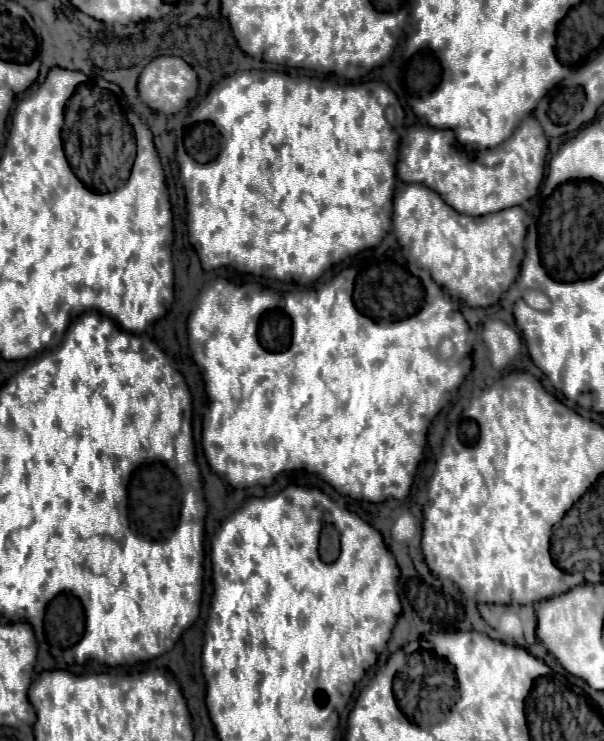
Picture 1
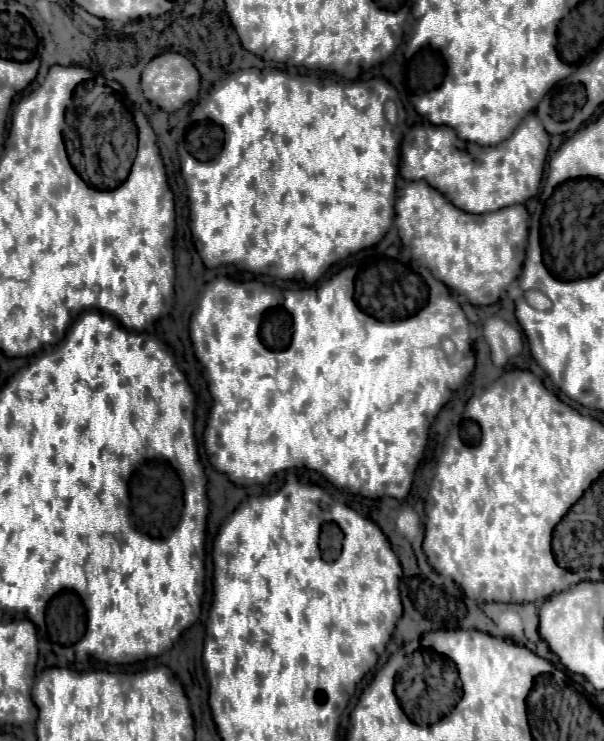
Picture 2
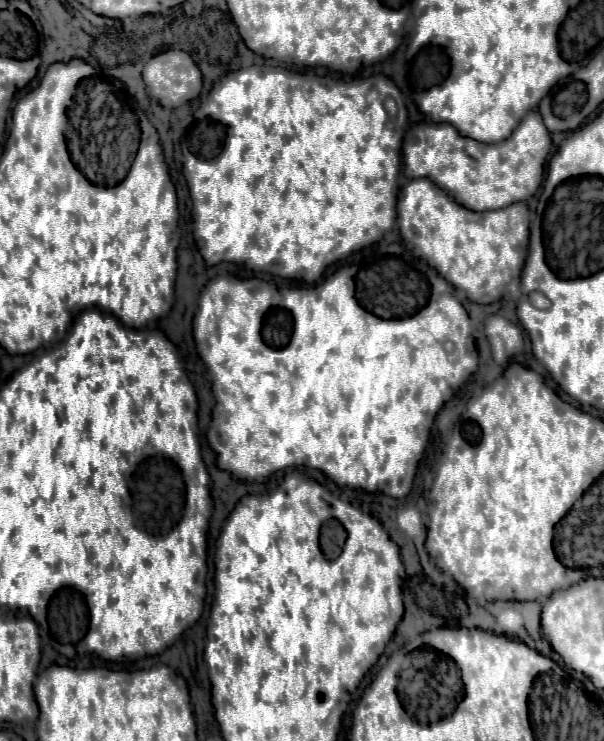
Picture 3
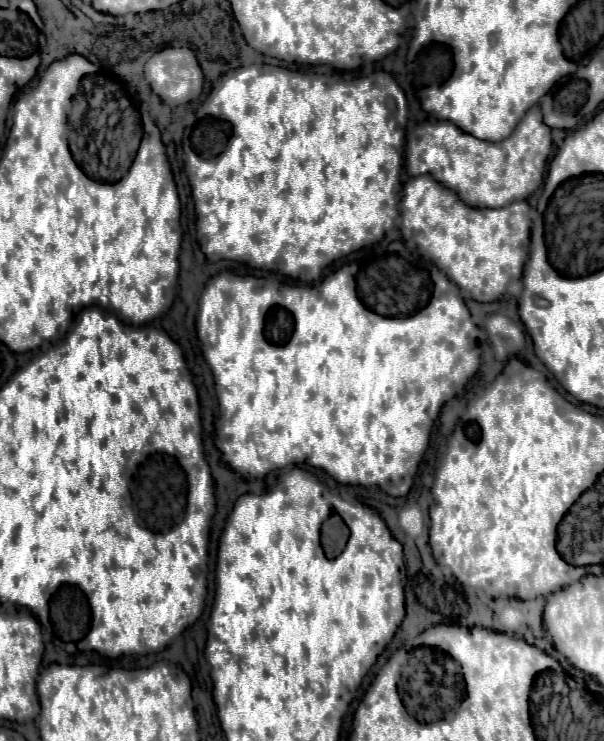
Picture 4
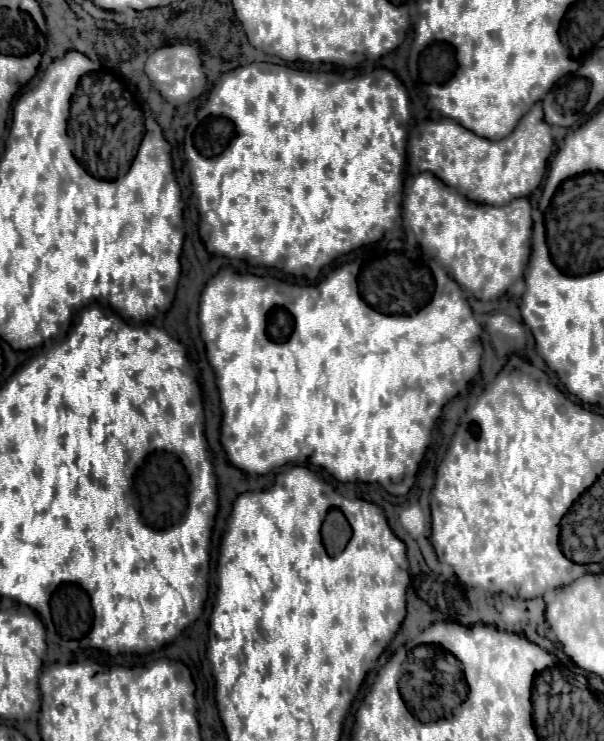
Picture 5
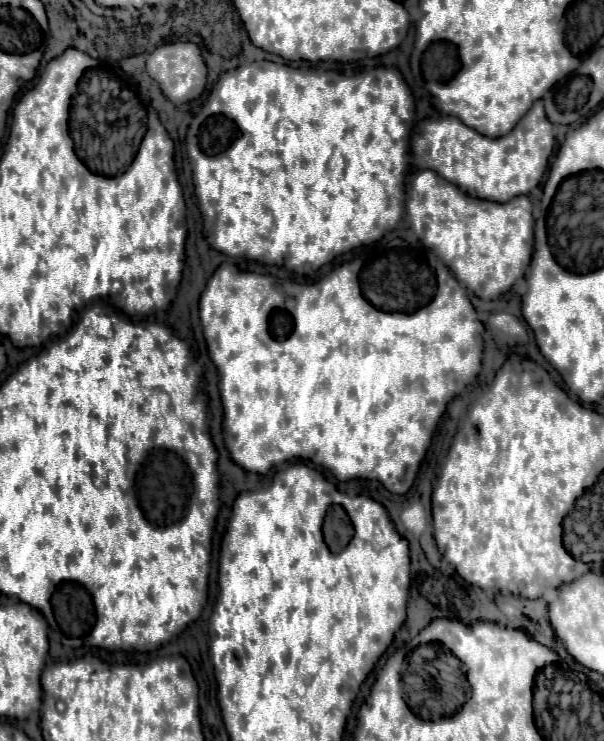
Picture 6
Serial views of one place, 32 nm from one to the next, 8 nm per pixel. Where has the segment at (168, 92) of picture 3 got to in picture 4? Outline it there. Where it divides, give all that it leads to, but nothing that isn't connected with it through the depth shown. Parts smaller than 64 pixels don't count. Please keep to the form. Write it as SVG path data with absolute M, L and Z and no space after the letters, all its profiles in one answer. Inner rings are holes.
M166 48L156 52L144 66L144 78L150 84L152 92L168 106L178 106L200 96L204 86L204 74L198 66L196 56L188 48Z

